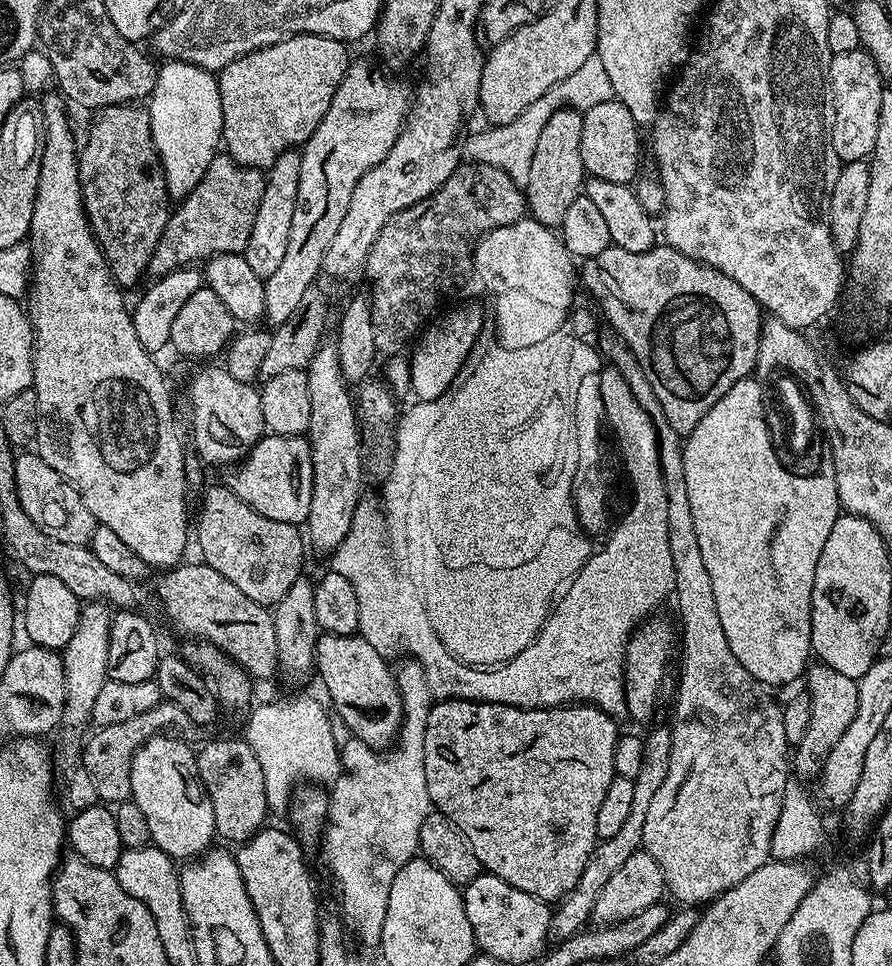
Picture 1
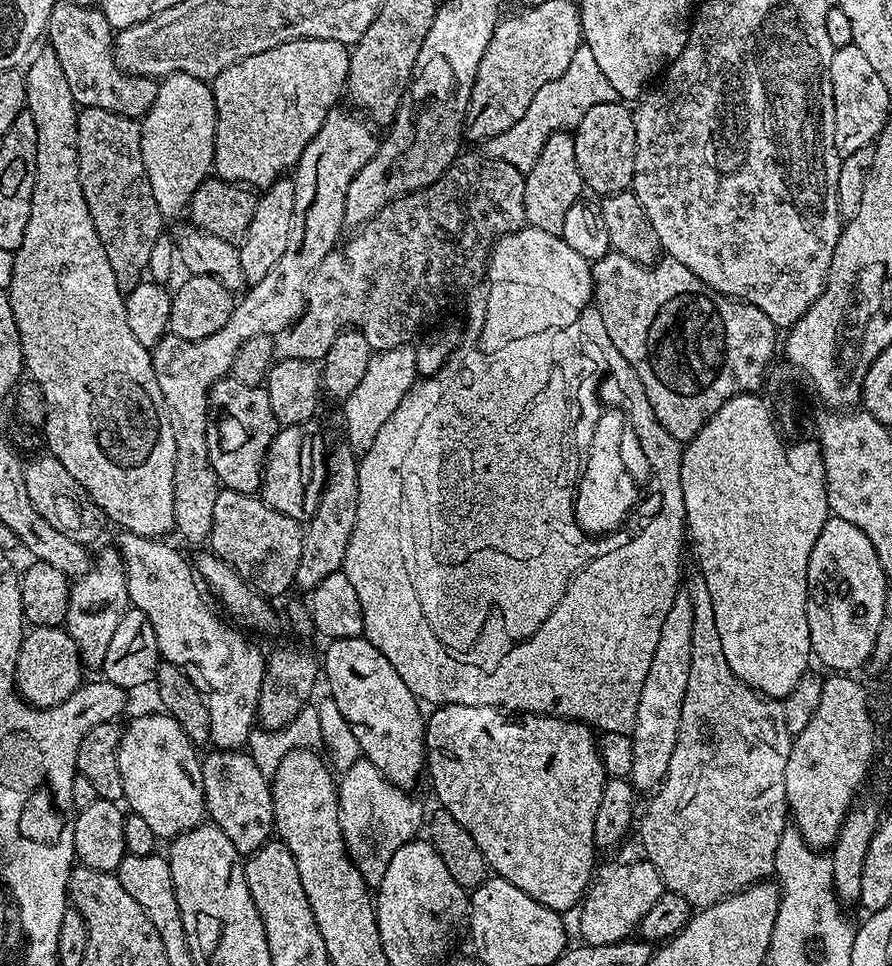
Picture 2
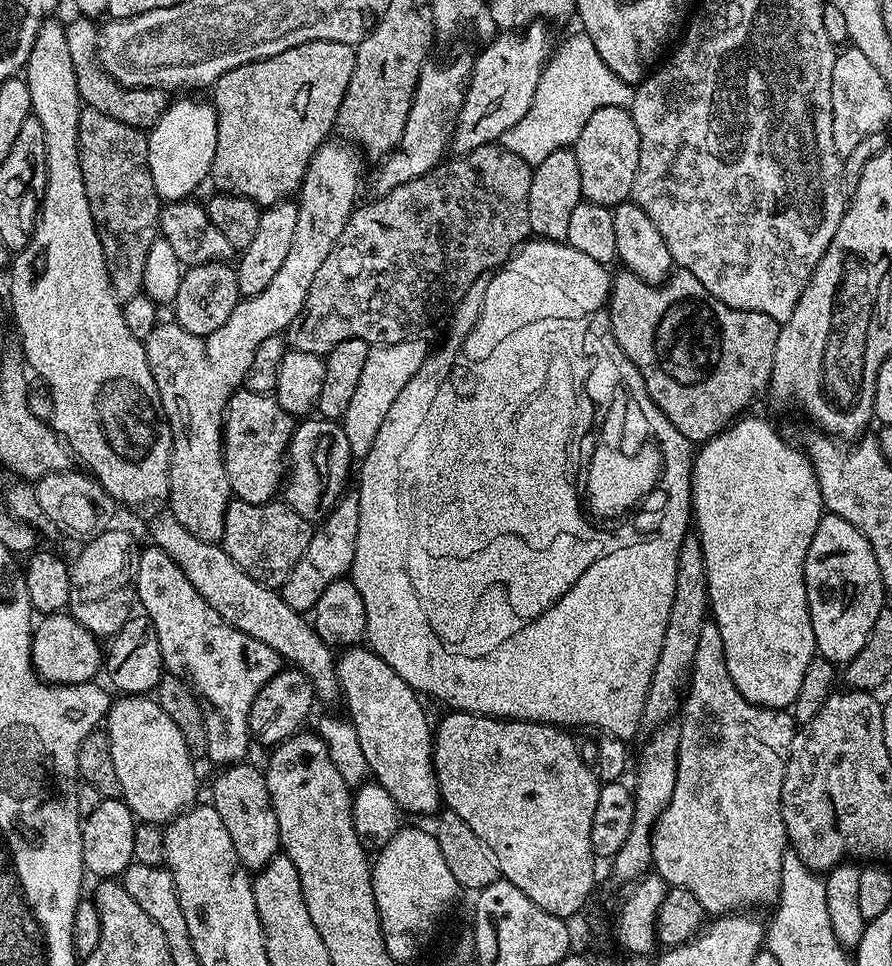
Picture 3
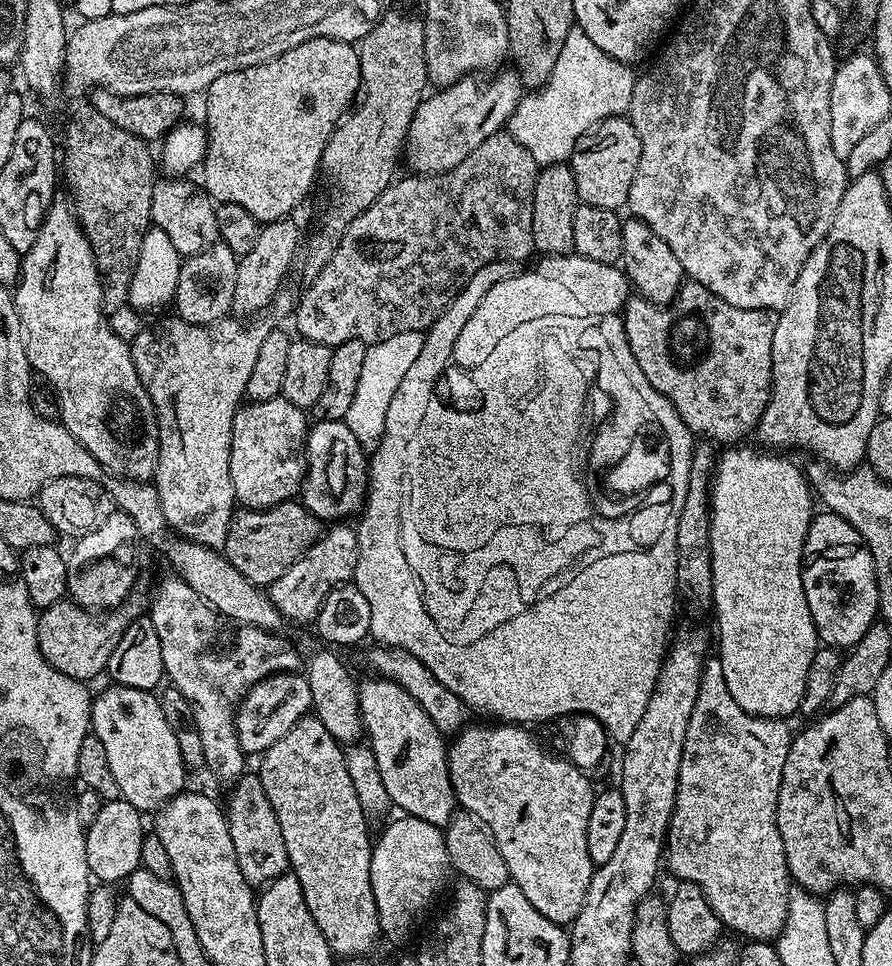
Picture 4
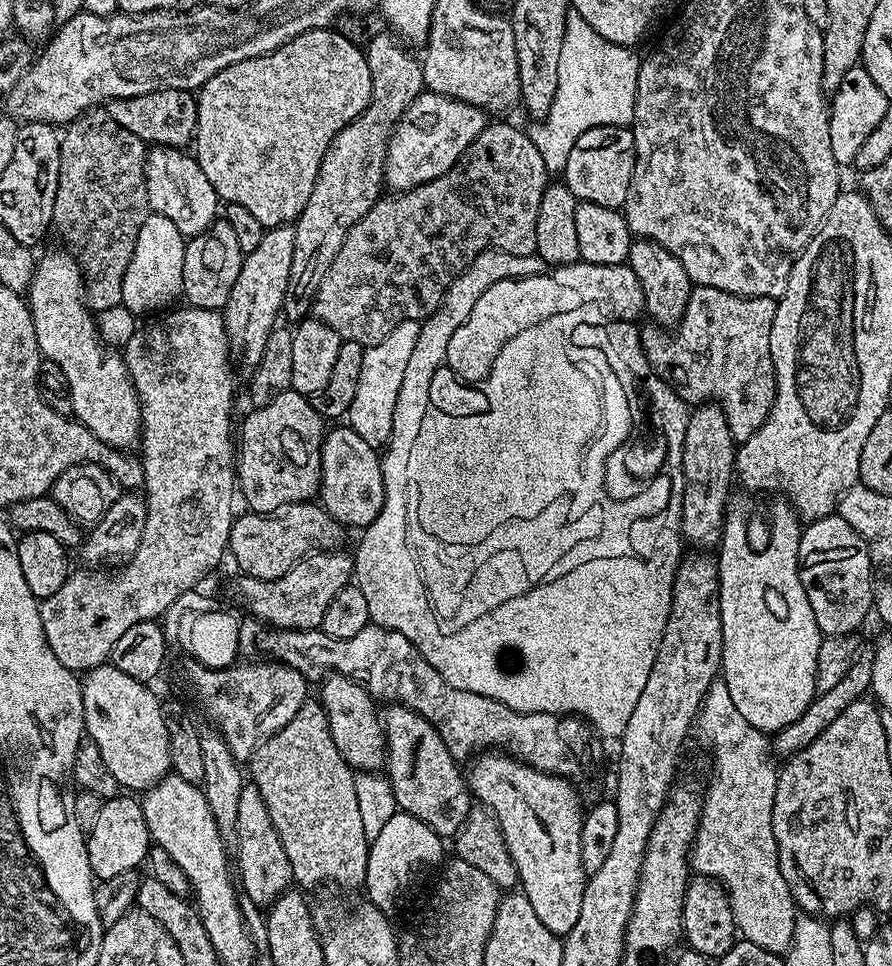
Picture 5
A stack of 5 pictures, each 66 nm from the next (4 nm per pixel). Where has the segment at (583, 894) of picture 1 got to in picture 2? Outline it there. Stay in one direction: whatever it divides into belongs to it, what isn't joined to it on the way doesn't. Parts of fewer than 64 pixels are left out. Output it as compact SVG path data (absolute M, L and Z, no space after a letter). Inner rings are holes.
M681 590L676 593L674 605L666 614L654 658L651 659L650 674L646 676L639 694L638 718L630 733L633 746L632 768L628 778L638 792L653 791L668 774L670 757L677 745L677 732L681 725L682 702L685 701L686 685L689 682L693 628L691 593Z

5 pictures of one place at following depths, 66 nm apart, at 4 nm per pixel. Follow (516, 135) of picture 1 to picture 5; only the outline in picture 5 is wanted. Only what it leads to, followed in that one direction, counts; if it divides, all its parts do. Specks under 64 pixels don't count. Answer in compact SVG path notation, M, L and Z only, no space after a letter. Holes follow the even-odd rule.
M569 11L566 18L566 34L562 38L562 59L558 61L558 94L554 94L554 106L550 106L550 110L543 118L533 126L527 129L529 138L534 142L534 146L538 146L538 154L542 154L542 162L546 162L549 173L563 173L566 166L566 158L570 158L570 150L574 150L574 142L578 142L578 138L582 138L582 134L586 134L586 130L597 128L598 126L610 126L611 124L619 124L621 126L631 125L634 118L634 102L636 101L636 91L638 90L638 70L640 69L641 57L635 56L631 47L615 44L606 38L602 38L602 34L598 34L598 30L594 30L594 26L590 26L577 12Z

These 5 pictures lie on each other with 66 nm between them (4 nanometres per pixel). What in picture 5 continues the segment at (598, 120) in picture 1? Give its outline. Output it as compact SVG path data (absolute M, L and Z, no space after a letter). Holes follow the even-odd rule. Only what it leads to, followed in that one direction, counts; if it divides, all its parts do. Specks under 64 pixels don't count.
M611 124L586 130L578 142L574 142L574 150L570 150L570 158L566 158L566 166L562 173L562 182L574 195L577 201L594 206L623 209L626 198L630 194L630 182L636 173L636 146L631 127Z

